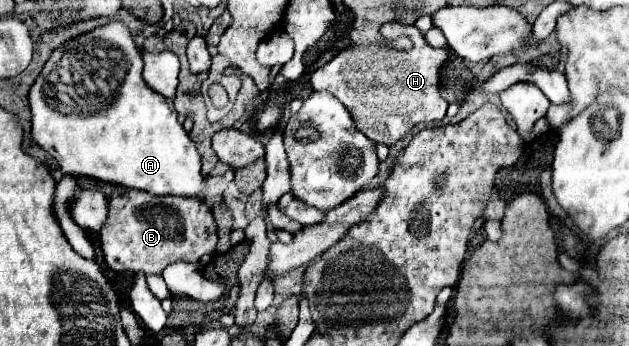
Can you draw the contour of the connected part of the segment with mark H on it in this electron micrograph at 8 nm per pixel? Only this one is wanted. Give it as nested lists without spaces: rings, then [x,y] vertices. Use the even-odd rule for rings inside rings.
[[[412,35],[409,38],[414,47],[408,53],[400,53],[388,45],[354,45],[340,51],[340,55],[336,55],[332,61],[328,61],[324,67],[320,67],[310,75],[312,89],[328,91],[334,97],[338,97],[338,101],[342,101],[342,105],[346,105],[346,109],[354,117],[358,129],[374,143],[394,145],[418,121],[440,121],[446,115],[448,103],[438,93],[438,77],[440,77],[440,67],[448,59],[448,51],[430,47],[422,35]]]

